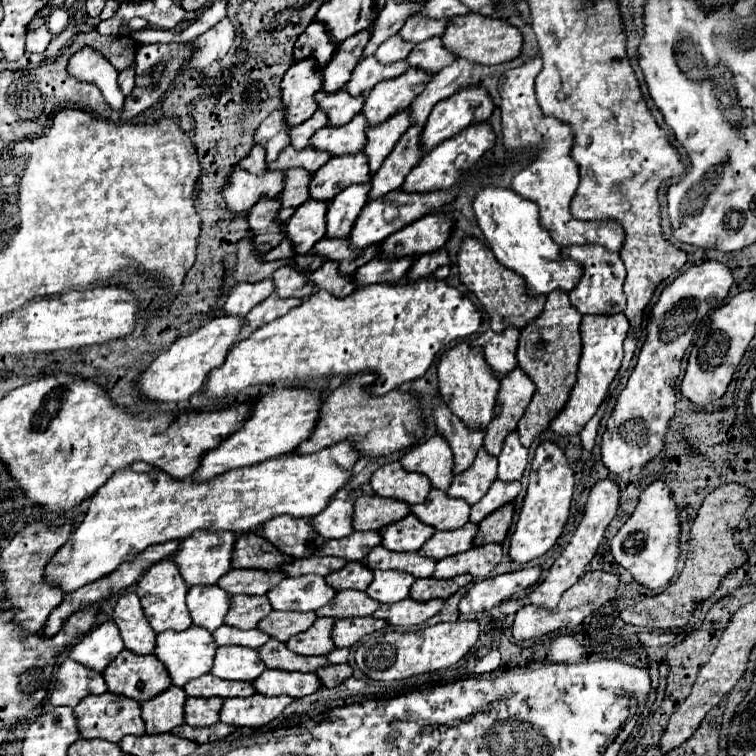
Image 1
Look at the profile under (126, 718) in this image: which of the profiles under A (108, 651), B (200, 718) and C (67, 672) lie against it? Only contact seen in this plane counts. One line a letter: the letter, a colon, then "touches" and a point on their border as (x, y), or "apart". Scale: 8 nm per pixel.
A: apart
B: apart
C: touches (87, 695)

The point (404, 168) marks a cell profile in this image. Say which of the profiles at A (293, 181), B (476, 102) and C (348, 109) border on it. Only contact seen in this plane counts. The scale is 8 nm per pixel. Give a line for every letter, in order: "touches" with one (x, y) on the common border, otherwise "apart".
A: apart
B: touches (418, 141)
C: apart

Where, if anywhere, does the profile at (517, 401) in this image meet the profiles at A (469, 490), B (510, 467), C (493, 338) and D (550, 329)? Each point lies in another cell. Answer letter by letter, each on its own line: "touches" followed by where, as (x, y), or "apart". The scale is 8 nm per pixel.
A: touches (488, 451)
B: touches (504, 440)
C: touches (508, 372)
D: touches (532, 394)

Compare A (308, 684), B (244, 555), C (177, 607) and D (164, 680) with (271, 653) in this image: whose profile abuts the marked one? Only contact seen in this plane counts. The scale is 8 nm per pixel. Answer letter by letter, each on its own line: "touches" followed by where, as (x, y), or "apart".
A: touches (291, 671)
B: apart
C: apart
D: apart

